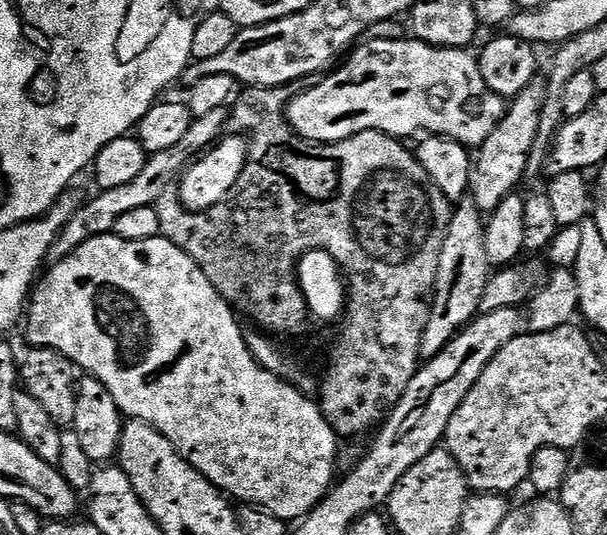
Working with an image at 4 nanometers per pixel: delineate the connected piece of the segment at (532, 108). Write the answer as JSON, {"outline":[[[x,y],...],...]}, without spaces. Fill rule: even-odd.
{"outline":[[[541,79],[532,80],[509,106],[494,132],[484,138],[479,145],[478,158],[474,160],[474,167],[470,178],[470,194],[477,208],[483,214],[491,214],[498,204],[510,193],[513,193],[522,176],[527,173],[528,158],[537,136],[541,108],[544,106],[545,85]]]}

